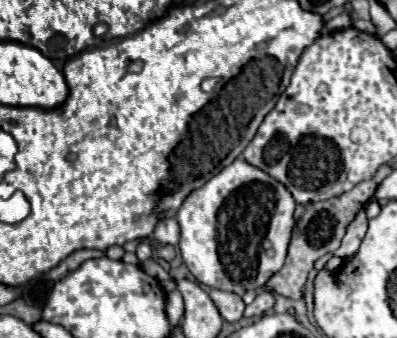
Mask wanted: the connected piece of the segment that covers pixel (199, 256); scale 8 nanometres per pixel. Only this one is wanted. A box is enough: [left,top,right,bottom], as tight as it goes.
[176,158,296,296]

